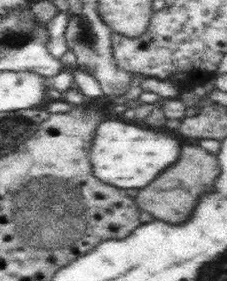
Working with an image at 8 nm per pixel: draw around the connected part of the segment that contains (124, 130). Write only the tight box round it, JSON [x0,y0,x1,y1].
[87,119,183,189]

